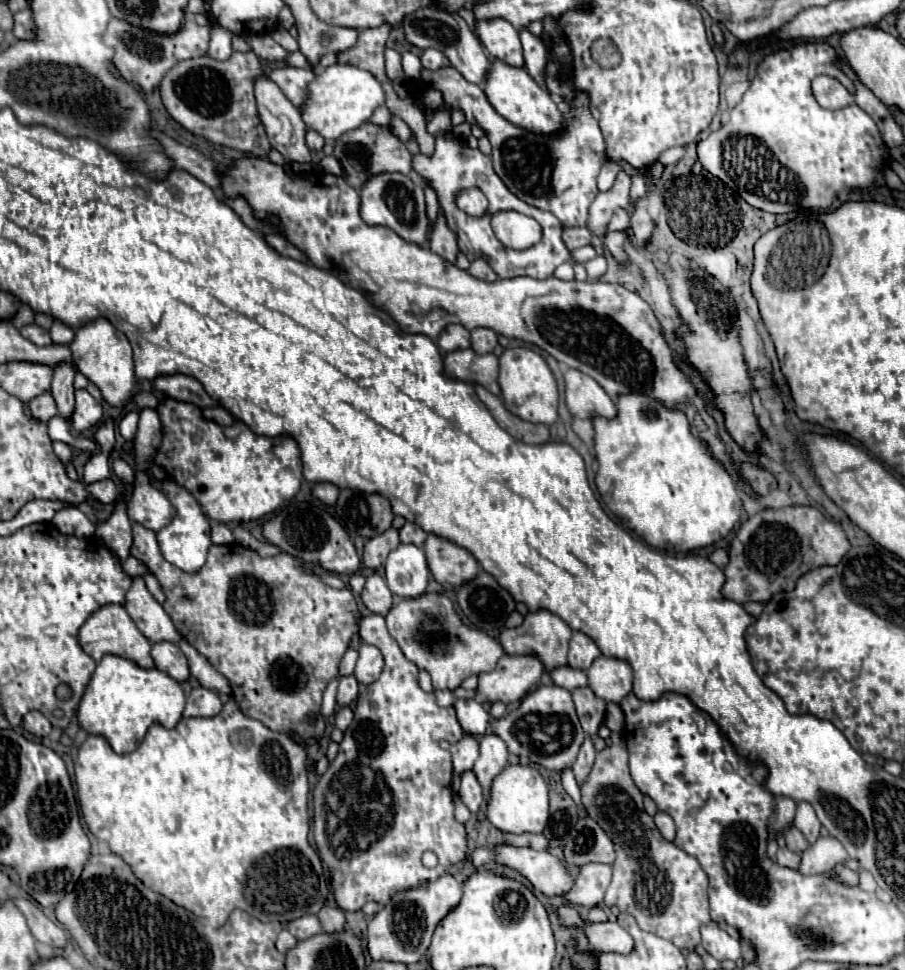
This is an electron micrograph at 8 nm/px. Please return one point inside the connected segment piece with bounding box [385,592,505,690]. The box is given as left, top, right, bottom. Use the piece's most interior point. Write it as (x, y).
(429, 635)

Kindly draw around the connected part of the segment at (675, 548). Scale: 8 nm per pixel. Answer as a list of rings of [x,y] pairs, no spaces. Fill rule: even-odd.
[[[625,394],[625,396],[619,396],[615,398],[617,402],[617,418],[613,420],[607,420],[607,418],[593,418],[593,428],[595,428],[595,450],[597,450],[597,462],[599,462],[599,470],[597,470],[597,488],[599,488],[599,494],[603,498],[603,502],[607,504],[607,508],[619,518],[623,520],[623,524],[633,530],[637,536],[641,536],[649,546],[655,546],[659,550],[665,550],[665,552],[691,552],[691,550],[699,550],[699,548],[705,548],[705,546],[711,546],[715,542],[719,542],[723,536],[727,536],[733,526],[739,522],[739,516],[741,516],[741,498],[737,494],[737,488],[735,488],[735,482],[731,478],[731,474],[723,468],[723,464],[719,460],[715,460],[709,452],[709,448],[697,440],[693,434],[691,434],[691,426],[689,426],[689,420],[687,416],[681,412],[681,410],[669,410],[665,408],[663,404],[659,404],[657,400],[649,398],[649,396],[641,396],[641,394]]]

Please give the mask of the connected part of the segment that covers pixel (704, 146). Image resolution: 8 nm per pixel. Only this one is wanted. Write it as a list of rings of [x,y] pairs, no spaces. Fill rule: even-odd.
[[[827,42],[795,44],[791,48],[767,54],[757,66],[757,74],[751,80],[749,90],[729,112],[729,122],[723,124],[717,132],[711,132],[707,140],[697,144],[697,154],[703,168],[723,180],[753,208],[773,214],[793,212],[799,208],[825,210],[833,204],[839,188],[863,188],[873,184],[875,176],[881,172],[881,166],[889,158],[887,146],[873,118],[859,106],[845,106],[841,110],[821,108],[811,92],[811,80],[819,74],[827,74],[837,78],[851,94],[855,94],[853,82],[833,64],[835,60],[837,54]]]

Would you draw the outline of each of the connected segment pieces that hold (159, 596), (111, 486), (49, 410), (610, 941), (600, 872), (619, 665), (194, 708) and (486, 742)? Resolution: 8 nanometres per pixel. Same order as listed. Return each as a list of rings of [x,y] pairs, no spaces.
[[[145,572],[141,578],[145,580],[145,584],[147,584],[147,590],[149,590],[149,592],[155,596],[155,600],[157,600],[159,604],[163,604],[163,602],[165,602],[165,594],[163,594],[163,590],[161,590],[161,586],[159,586],[157,578],[155,578],[151,572]]]
[[[112,479],[101,480],[101,482],[93,482],[93,484],[85,484],[85,488],[89,490],[89,494],[103,502],[103,504],[109,504],[109,502],[115,502],[117,500],[117,494],[119,494],[119,486]]]
[[[49,392],[39,394],[37,398],[29,400],[27,406],[29,406],[29,412],[33,414],[33,418],[37,418],[37,420],[47,422],[47,420],[51,420],[53,416],[57,416],[57,404],[53,402],[53,396],[51,396]]]
[[[603,922],[603,924],[587,924],[583,928],[589,946],[597,952],[617,952],[629,954],[633,950],[631,934],[621,928],[617,922]]]
[[[589,862],[581,866],[577,874],[577,882],[565,898],[573,904],[581,904],[587,908],[599,906],[603,902],[605,890],[611,882],[611,866],[609,864],[599,864],[599,862]]]
[[[599,656],[587,670],[589,688],[605,702],[619,704],[631,692],[633,670],[625,660]]]
[[[193,688],[189,698],[187,698],[187,706],[185,706],[185,712],[183,716],[217,716],[221,712],[223,704],[221,704],[221,698],[217,692],[209,690],[209,688]]]
[[[495,734],[481,736],[479,746],[481,746],[481,754],[473,766],[473,772],[479,778],[479,782],[485,790],[485,800],[487,800],[491,780],[507,766],[507,754],[509,752],[507,752],[505,742],[501,742],[501,738],[497,738]]]

